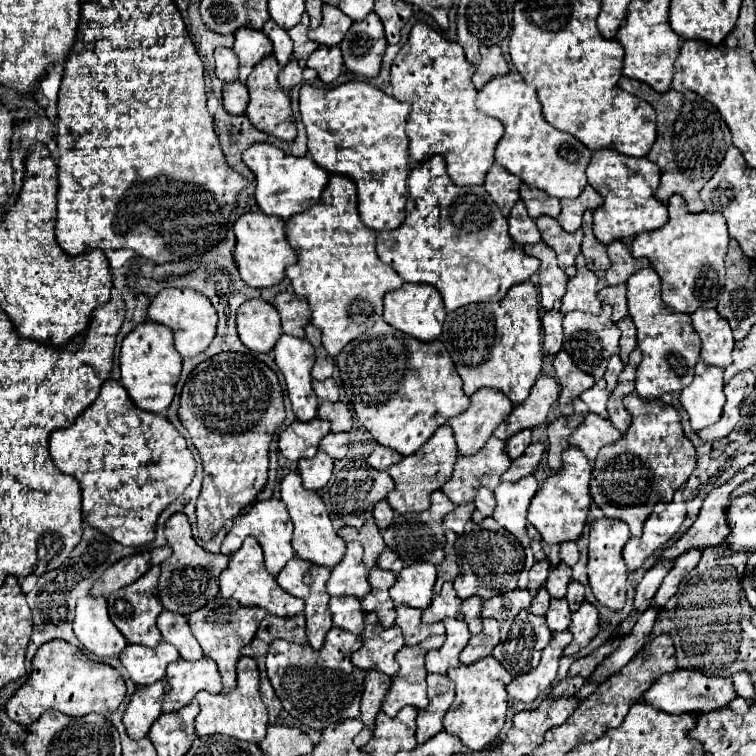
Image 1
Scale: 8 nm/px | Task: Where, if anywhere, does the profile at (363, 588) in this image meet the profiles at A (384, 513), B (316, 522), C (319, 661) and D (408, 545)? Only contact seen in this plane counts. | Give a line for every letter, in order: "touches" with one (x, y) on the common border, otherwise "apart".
A: apart
B: touches (342, 558)
C: apart
D: apart

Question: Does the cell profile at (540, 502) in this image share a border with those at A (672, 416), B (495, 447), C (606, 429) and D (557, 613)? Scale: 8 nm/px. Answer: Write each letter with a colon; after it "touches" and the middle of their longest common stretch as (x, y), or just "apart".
A: touches (589, 483)
B: apart
C: touches (582, 451)
D: apart

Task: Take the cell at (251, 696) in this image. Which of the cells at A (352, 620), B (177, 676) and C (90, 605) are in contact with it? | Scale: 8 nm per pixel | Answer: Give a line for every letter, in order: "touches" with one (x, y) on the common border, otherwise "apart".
A: apart
B: touches (206, 691)
C: apart

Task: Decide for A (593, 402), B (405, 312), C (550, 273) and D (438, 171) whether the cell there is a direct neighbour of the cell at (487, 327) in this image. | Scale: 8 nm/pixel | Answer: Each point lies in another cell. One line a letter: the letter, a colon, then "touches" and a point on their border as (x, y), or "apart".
A: apart
B: touches (442, 325)
C: touches (538, 299)
D: touches (489, 301)

